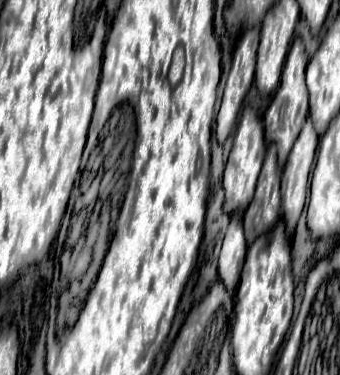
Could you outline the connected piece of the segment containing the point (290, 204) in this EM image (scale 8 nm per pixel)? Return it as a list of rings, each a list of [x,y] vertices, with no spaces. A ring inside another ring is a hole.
[[[308,114],[302,132],[298,134],[298,140],[290,150],[282,174],[282,216],[286,220],[288,234],[294,234],[296,222],[304,208],[308,192],[308,176],[314,162],[316,146],[318,146],[318,134],[314,132],[314,124]]]

